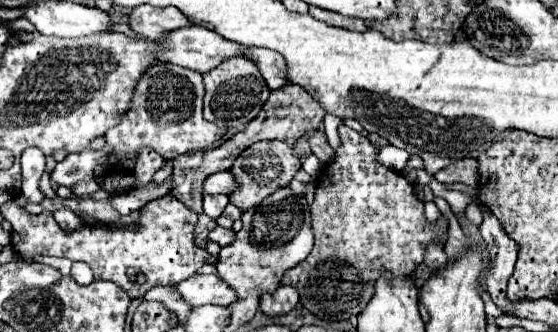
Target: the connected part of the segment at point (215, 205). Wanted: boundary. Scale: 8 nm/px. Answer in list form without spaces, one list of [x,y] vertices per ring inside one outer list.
[[[204,194],[204,214],[208,214],[214,222],[220,218],[226,204],[228,204],[228,196],[224,196],[224,194],[216,194],[216,196]]]

